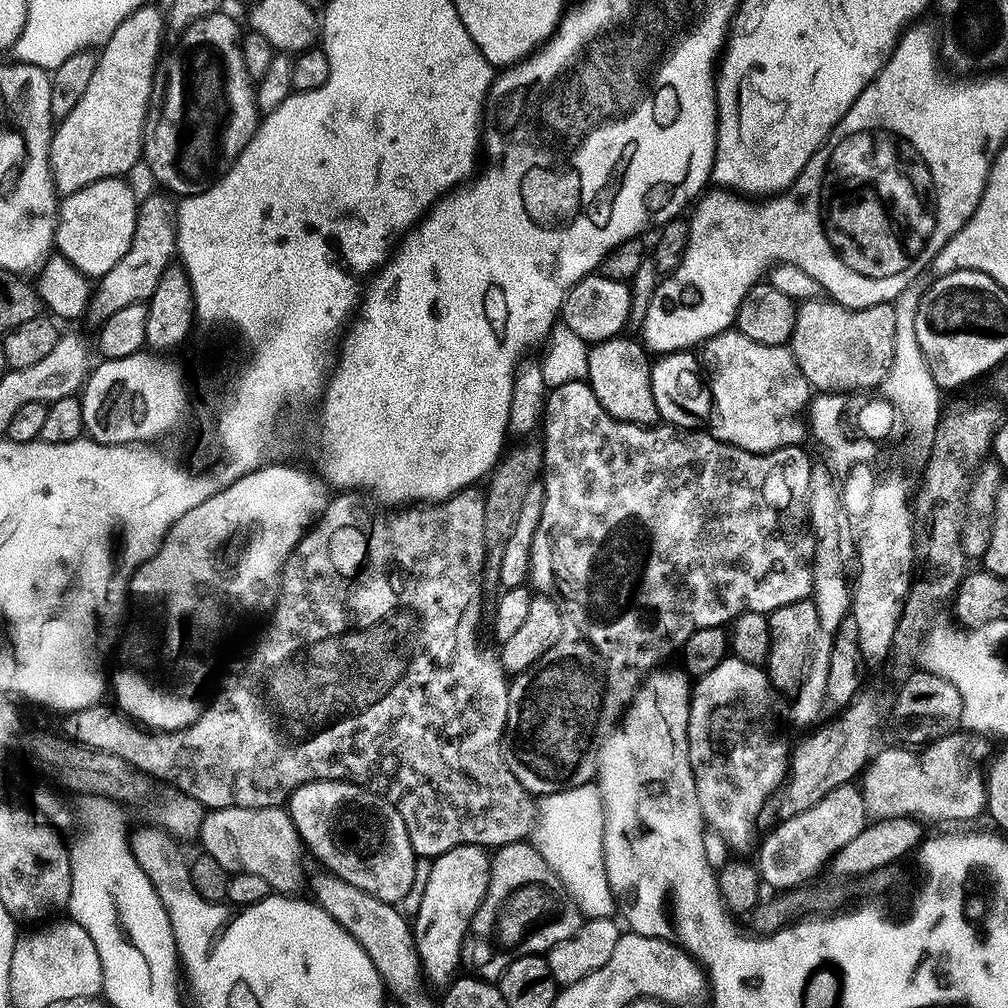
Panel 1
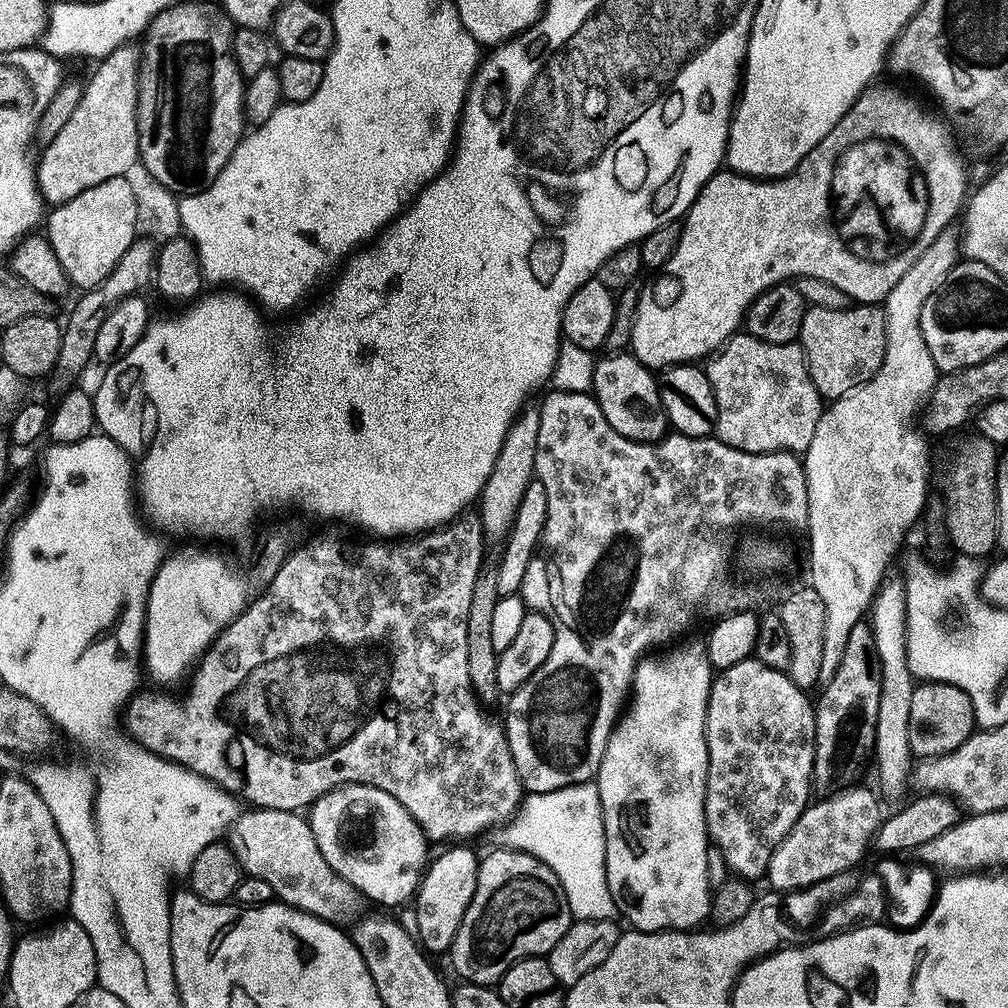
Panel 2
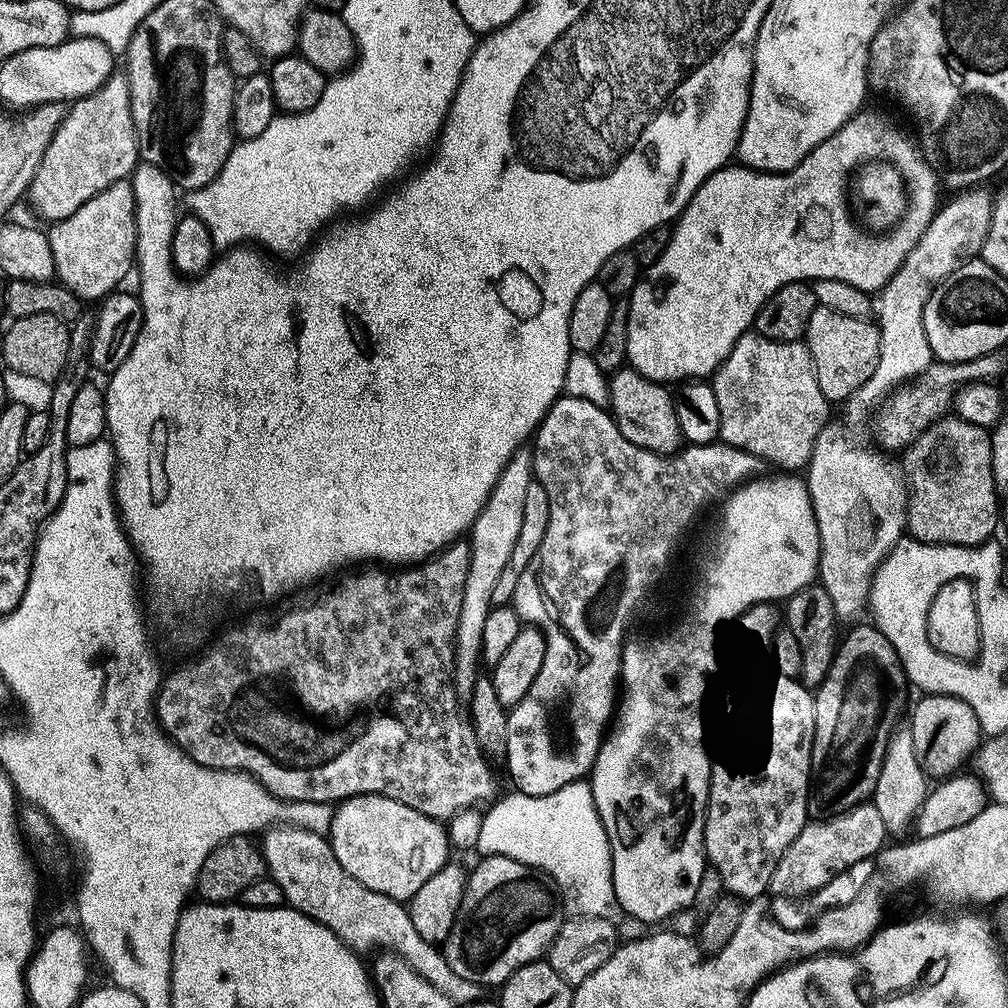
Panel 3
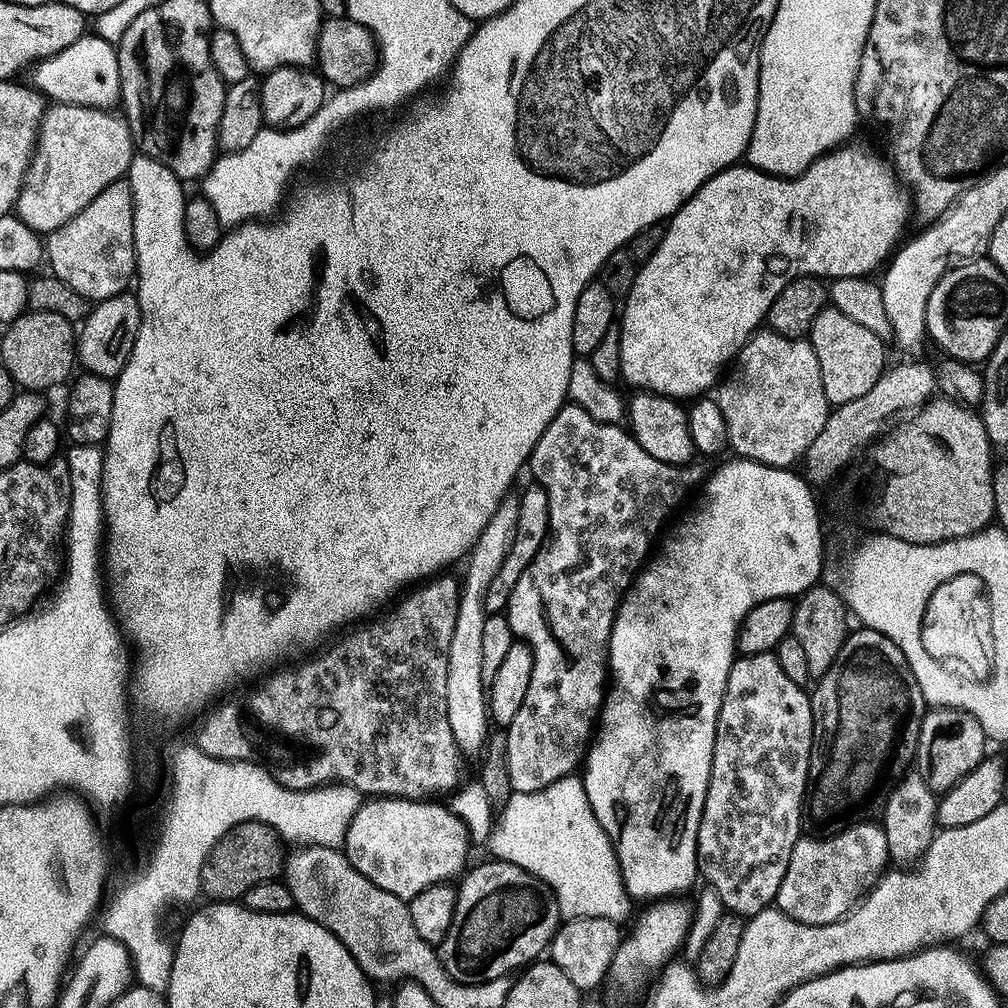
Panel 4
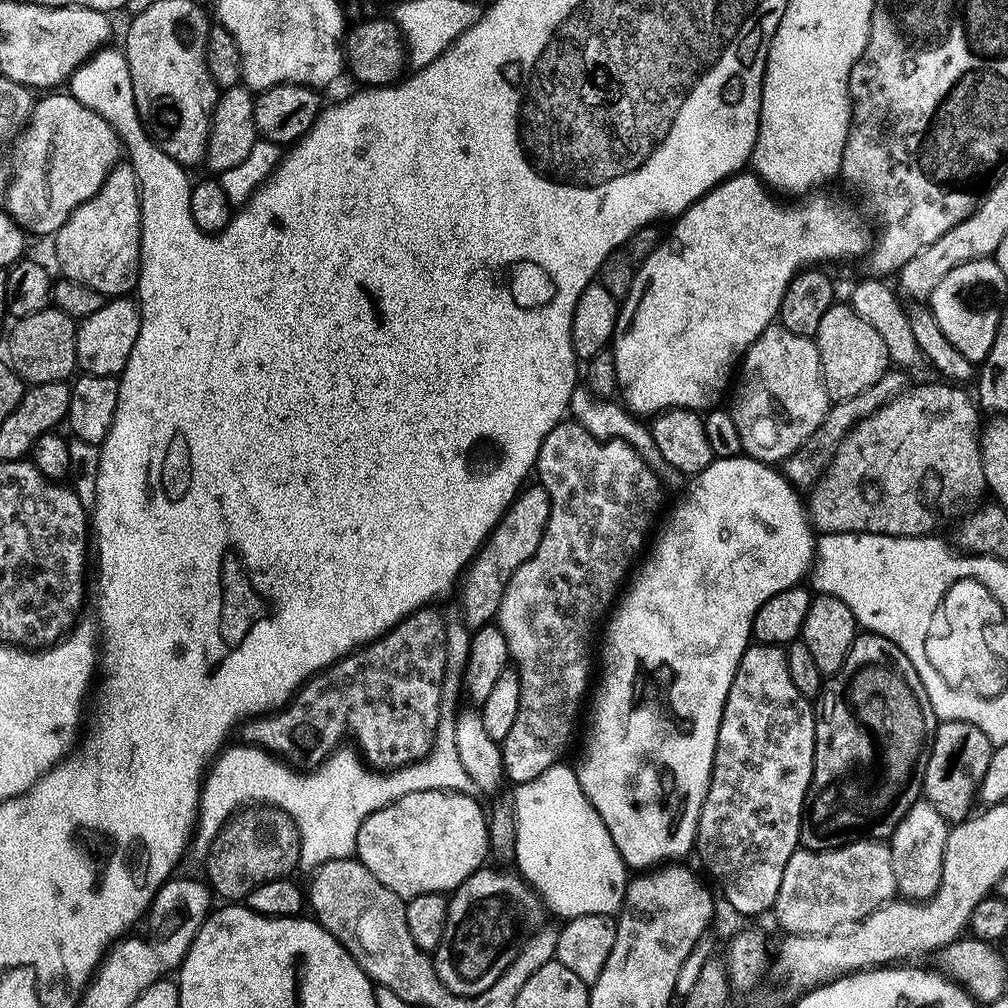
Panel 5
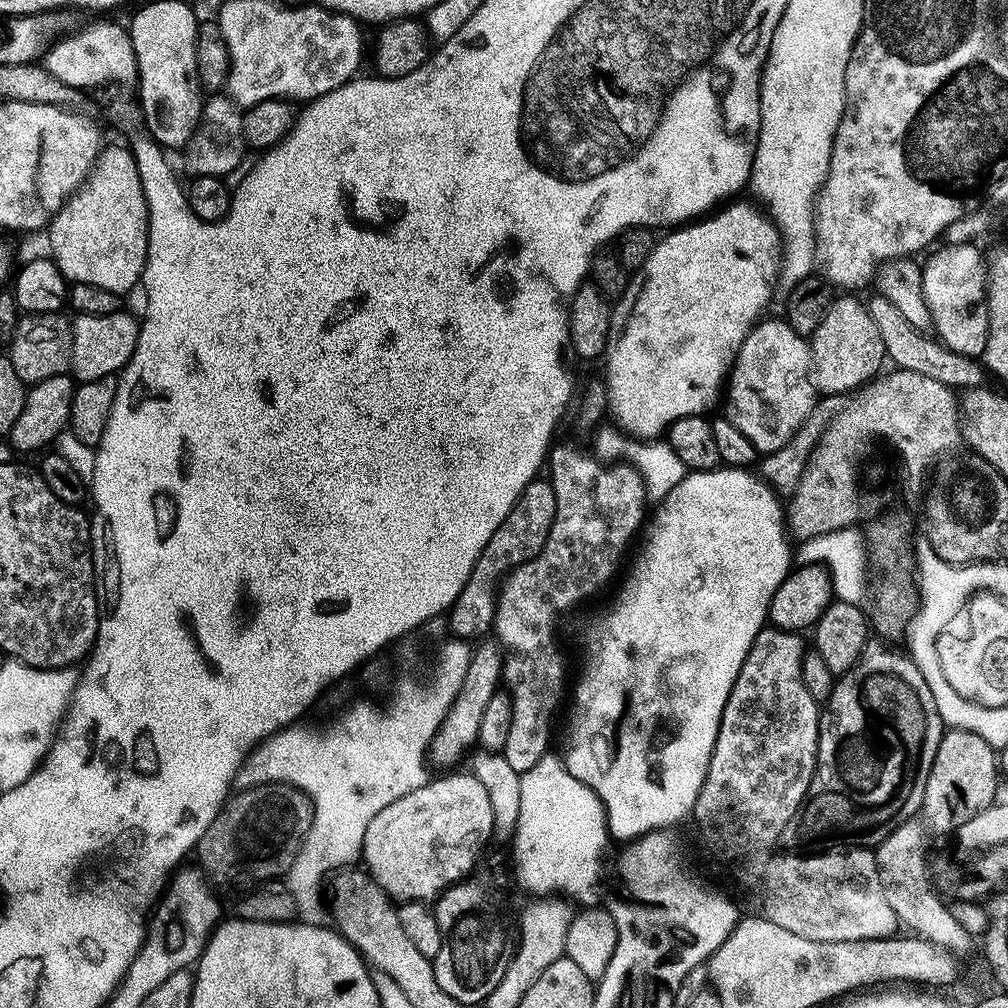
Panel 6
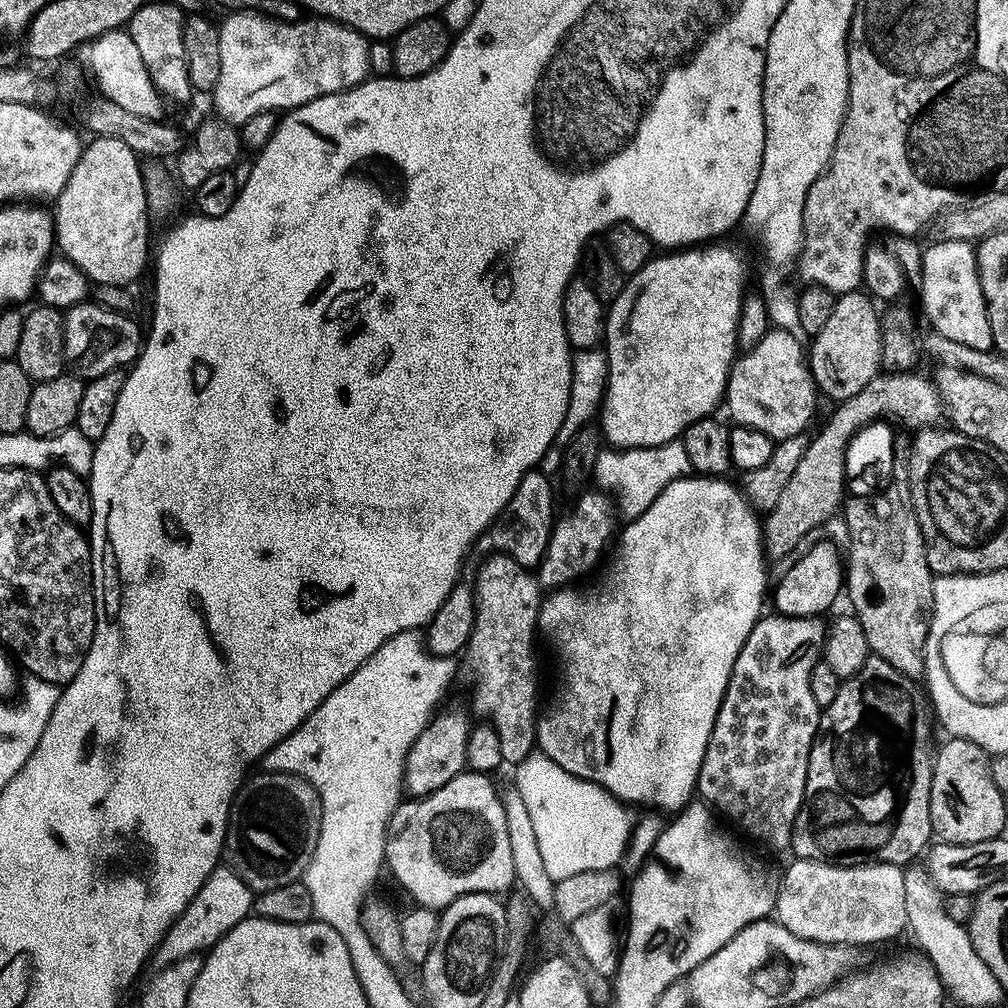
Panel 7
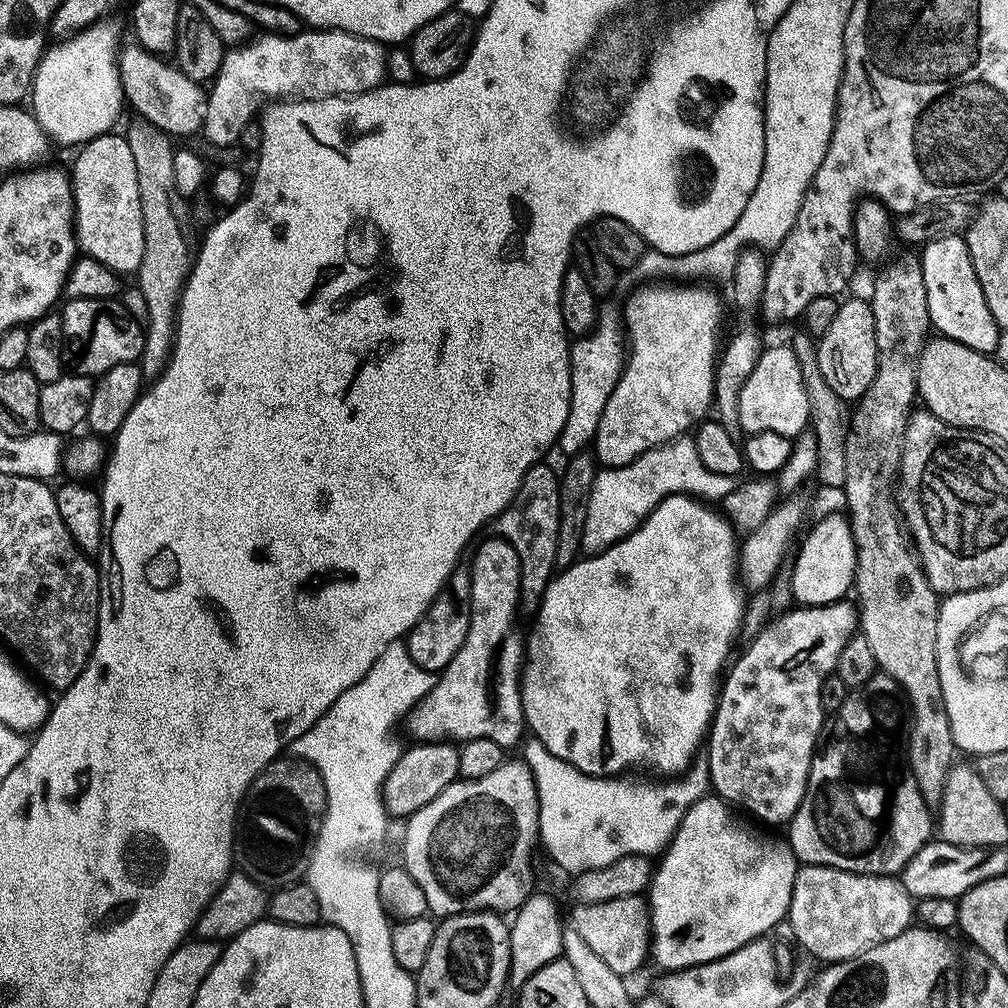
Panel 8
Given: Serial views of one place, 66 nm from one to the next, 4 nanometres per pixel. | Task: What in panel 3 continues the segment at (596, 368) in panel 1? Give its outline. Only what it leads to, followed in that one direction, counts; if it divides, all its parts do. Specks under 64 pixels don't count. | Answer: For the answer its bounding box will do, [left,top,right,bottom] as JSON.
[608,366,682,454]

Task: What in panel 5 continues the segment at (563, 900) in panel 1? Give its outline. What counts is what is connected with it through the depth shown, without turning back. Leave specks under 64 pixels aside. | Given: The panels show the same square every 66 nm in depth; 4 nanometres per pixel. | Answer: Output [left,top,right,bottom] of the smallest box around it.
[434,866,545,996]

